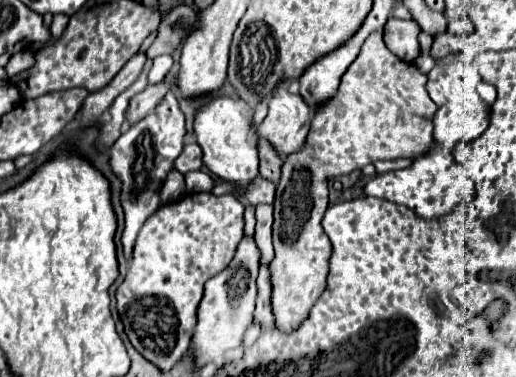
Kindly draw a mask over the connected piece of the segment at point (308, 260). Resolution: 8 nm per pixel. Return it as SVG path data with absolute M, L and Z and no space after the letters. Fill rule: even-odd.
M382 31L370 33L364 41L362 51L348 67L338 87L338 93L326 103L316 105L316 113L312 119L310 133L306 137L304 147L298 153L290 153L282 165L282 177L276 189L274 201L274 249L276 257L270 263L272 269L272 309L276 317L276 325L280 329L292 331L306 317L310 307L318 301L318 297L326 289L326 277L330 271L330 253L332 245L328 235L322 229L322 217L328 209L328 177L348 175L354 169L362 169L364 177L374 177L374 163L378 159L400 159L400 157L418 157L426 153L432 145L434 131L434 115L438 111L436 103L430 99L426 91L428 77L418 71L414 63L402 61L394 55L386 43Z

